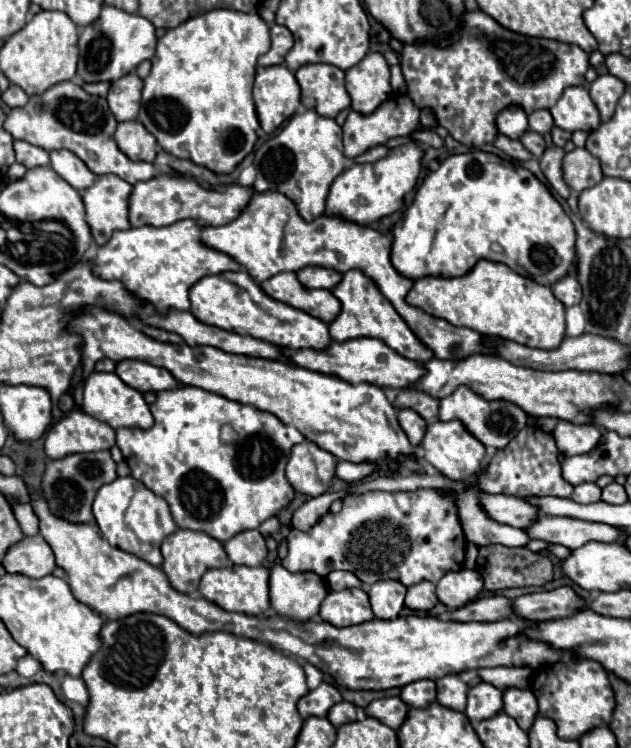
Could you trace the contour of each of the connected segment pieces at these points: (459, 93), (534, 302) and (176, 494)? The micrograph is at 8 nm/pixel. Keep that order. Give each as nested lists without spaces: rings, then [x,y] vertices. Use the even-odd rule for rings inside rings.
[[[465,10],[461,16],[461,24],[457,30],[457,38],[447,46],[439,46],[437,42],[417,40],[413,44],[403,44],[401,50],[401,68],[407,82],[407,96],[417,108],[431,108],[437,116],[439,126],[447,128],[447,132],[469,148],[479,148],[495,140],[497,114],[511,104],[519,104],[527,114],[553,108],[553,104],[561,98],[561,92],[569,86],[583,86],[585,72],[589,68],[589,54],[575,44],[565,44],[547,38],[531,38],[517,34],[513,30],[503,28],[497,20],[481,10]]]
[[[479,260],[463,276],[419,278],[407,294],[407,300],[431,316],[449,320],[453,326],[489,332],[489,336],[505,336],[505,340],[529,348],[553,350],[565,338],[565,306],[553,296],[551,288],[509,270],[505,264],[489,260]]]
[[[179,384],[177,390],[159,392],[157,400],[151,404],[151,414],[155,424],[149,430],[119,428],[117,446],[131,468],[131,476],[167,500],[171,516],[179,528],[199,530],[217,538],[219,542],[227,542],[243,530],[259,528],[261,522],[275,516],[293,498],[293,488],[285,480],[285,464],[293,444],[303,442],[305,436],[297,428],[283,424],[275,414],[183,384]],[[223,424],[237,430],[239,442],[229,446],[221,444],[219,430]]]

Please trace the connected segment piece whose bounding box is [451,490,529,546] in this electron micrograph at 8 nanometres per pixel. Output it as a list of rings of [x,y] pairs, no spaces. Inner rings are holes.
[[[477,490],[467,492],[451,492],[457,498],[457,506],[461,512],[461,526],[465,528],[465,536],[469,542],[477,546],[487,544],[503,544],[503,546],[525,546],[529,536],[521,528],[509,528],[505,524],[497,524],[489,520],[481,508],[477,508]]]

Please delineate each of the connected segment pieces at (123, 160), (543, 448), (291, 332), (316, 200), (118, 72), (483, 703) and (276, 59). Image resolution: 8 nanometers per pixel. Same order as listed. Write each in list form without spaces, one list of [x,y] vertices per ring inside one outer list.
[[[73,80],[55,84],[47,92],[43,92],[39,96],[31,96],[25,106],[13,108],[7,114],[7,120],[5,120],[3,128],[15,140],[25,140],[33,146],[39,146],[39,148],[47,150],[47,152],[61,150],[61,148],[71,150],[97,176],[117,174],[129,184],[135,184],[139,180],[151,180],[151,178],[159,176],[159,170],[157,170],[155,164],[151,164],[151,162],[133,162],[117,148],[117,144],[113,140],[117,120],[111,114],[109,106],[107,106],[107,100],[87,94]]]
[[[523,428],[511,442],[509,448],[495,450],[489,458],[487,468],[479,476],[479,488],[489,494],[511,494],[511,496],[559,496],[569,498],[573,486],[563,480],[559,466],[559,450],[555,438],[541,428]]]
[[[247,270],[237,272],[221,272],[213,276],[201,278],[189,290],[191,312],[203,324],[217,326],[229,332],[241,332],[249,336],[257,336],[275,346],[289,348],[327,348],[331,344],[329,328],[323,320],[309,316],[289,304],[273,300],[263,292],[263,288],[249,276]]]
[[[313,110],[297,112],[255,152],[253,164],[257,168],[257,180],[253,188],[257,192],[275,190],[285,194],[295,202],[299,216],[311,222],[323,214],[329,186],[345,170],[341,126],[333,118],[317,116]]]
[[[103,6],[99,18],[81,30],[77,76],[87,84],[101,80],[115,82],[121,76],[133,72],[143,60],[149,60],[155,54],[155,44],[155,26],[147,18],[129,14],[115,6]]]
[[[479,682],[467,692],[467,718],[471,724],[493,718],[503,710],[503,692],[487,682]]]
[[[273,24],[271,26],[271,50],[263,56],[259,56],[257,64],[261,66],[275,66],[275,64],[283,64],[285,54],[293,48],[293,34],[281,26],[281,24]]]

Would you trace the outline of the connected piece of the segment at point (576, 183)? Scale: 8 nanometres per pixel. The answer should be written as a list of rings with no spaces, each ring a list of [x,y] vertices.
[[[575,148],[563,158],[563,180],[575,192],[591,188],[603,180],[601,164],[595,156],[591,156],[585,148]]]

